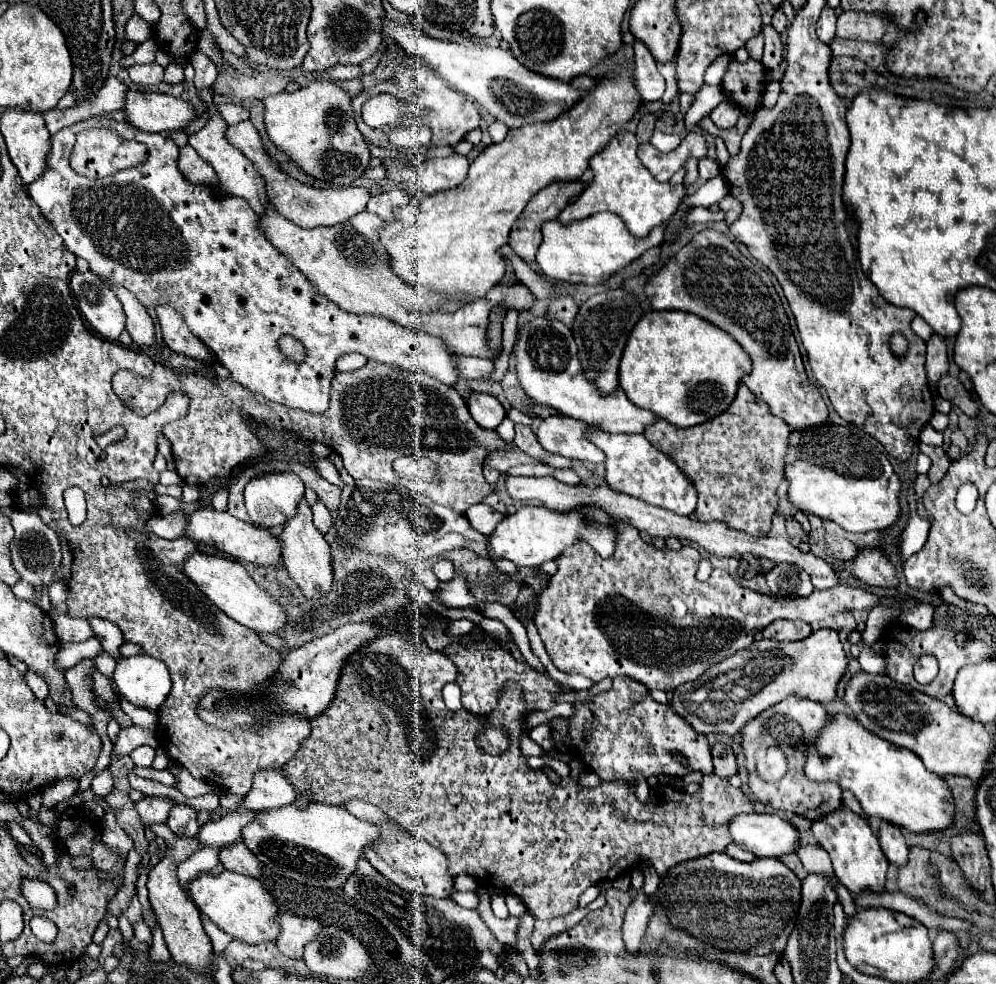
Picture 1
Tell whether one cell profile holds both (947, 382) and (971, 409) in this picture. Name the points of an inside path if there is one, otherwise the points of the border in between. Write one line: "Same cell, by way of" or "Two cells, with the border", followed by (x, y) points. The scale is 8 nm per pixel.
Same cell, by way of (957, 394)

